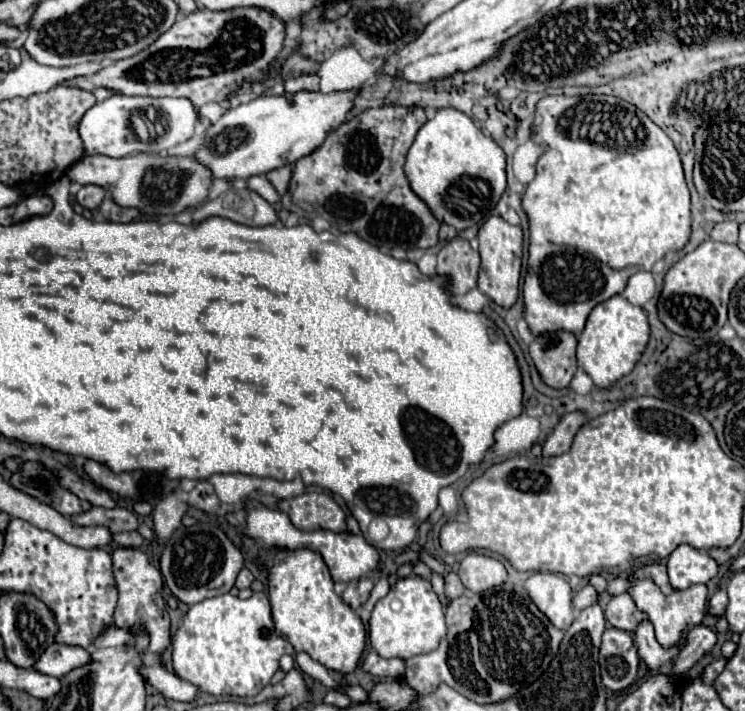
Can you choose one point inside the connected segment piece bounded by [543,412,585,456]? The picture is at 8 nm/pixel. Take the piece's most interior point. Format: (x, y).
(560, 441)

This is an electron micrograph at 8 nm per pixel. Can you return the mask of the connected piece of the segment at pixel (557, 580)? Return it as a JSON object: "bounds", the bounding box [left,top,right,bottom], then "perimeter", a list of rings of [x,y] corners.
{"bounds":[525,572,575,630],"perimeter":[[[537,572],[533,574],[527,582],[525,588],[535,602],[535,606],[551,620],[551,624],[559,630],[567,630],[569,624],[575,618],[573,606],[571,606],[571,588],[561,576],[557,574],[543,574]]]}

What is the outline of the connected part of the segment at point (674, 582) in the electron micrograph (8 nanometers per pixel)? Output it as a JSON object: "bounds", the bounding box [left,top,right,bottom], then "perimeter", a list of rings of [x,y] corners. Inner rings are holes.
{"bounds":[667,544,717,590],"perimeter":[[[681,544],[667,558],[669,584],[673,590],[685,590],[693,584],[707,584],[717,576],[717,564],[705,550],[695,550],[687,544]]]}

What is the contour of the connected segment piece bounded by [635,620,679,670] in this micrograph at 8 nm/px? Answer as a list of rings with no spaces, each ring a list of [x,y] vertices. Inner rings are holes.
[[[645,620],[645,622],[641,622],[639,624],[639,628],[635,630],[635,646],[637,646],[637,650],[639,650],[639,658],[651,668],[651,670],[655,670],[655,668],[659,668],[663,662],[667,662],[667,660],[673,660],[677,654],[679,654],[679,646],[675,646],[675,648],[671,648],[671,650],[663,650],[661,646],[659,646],[659,642],[655,637],[654,627],[649,620]]]

